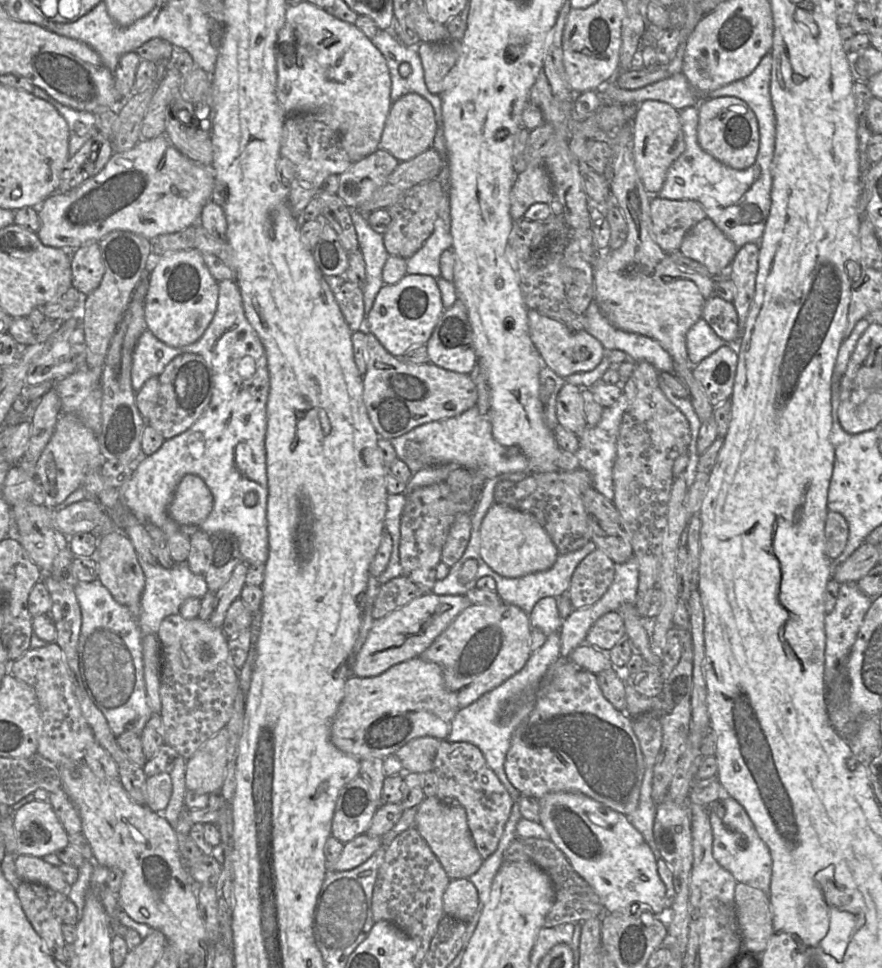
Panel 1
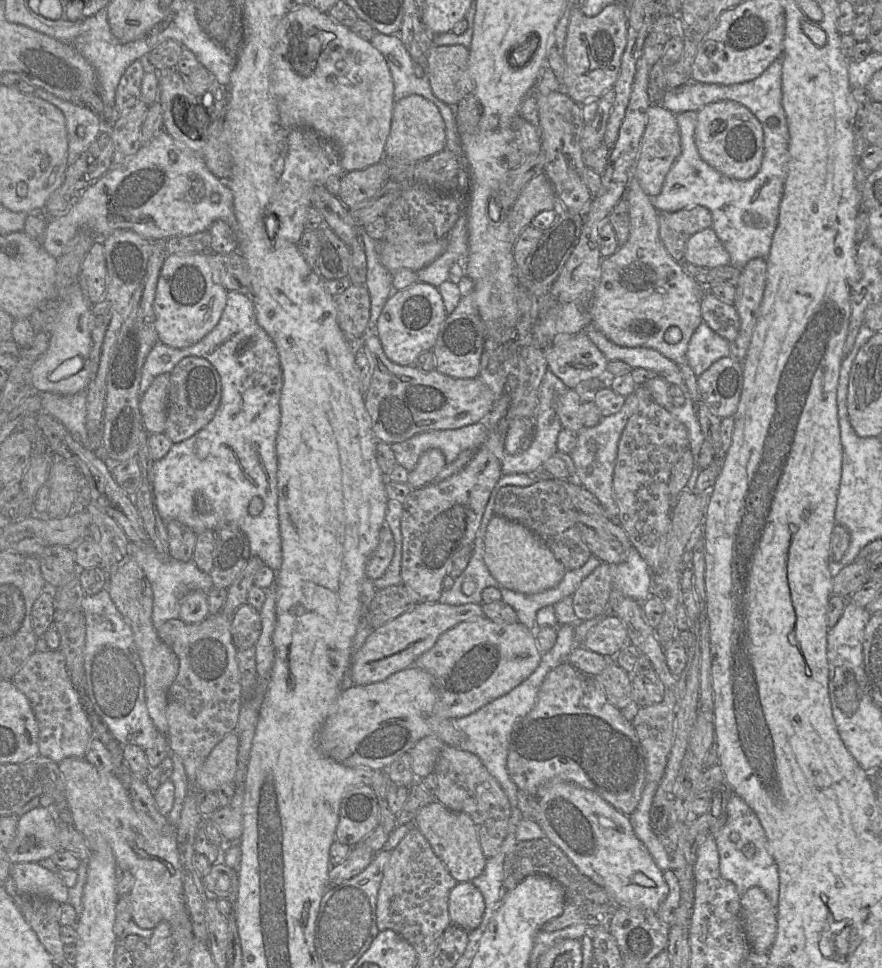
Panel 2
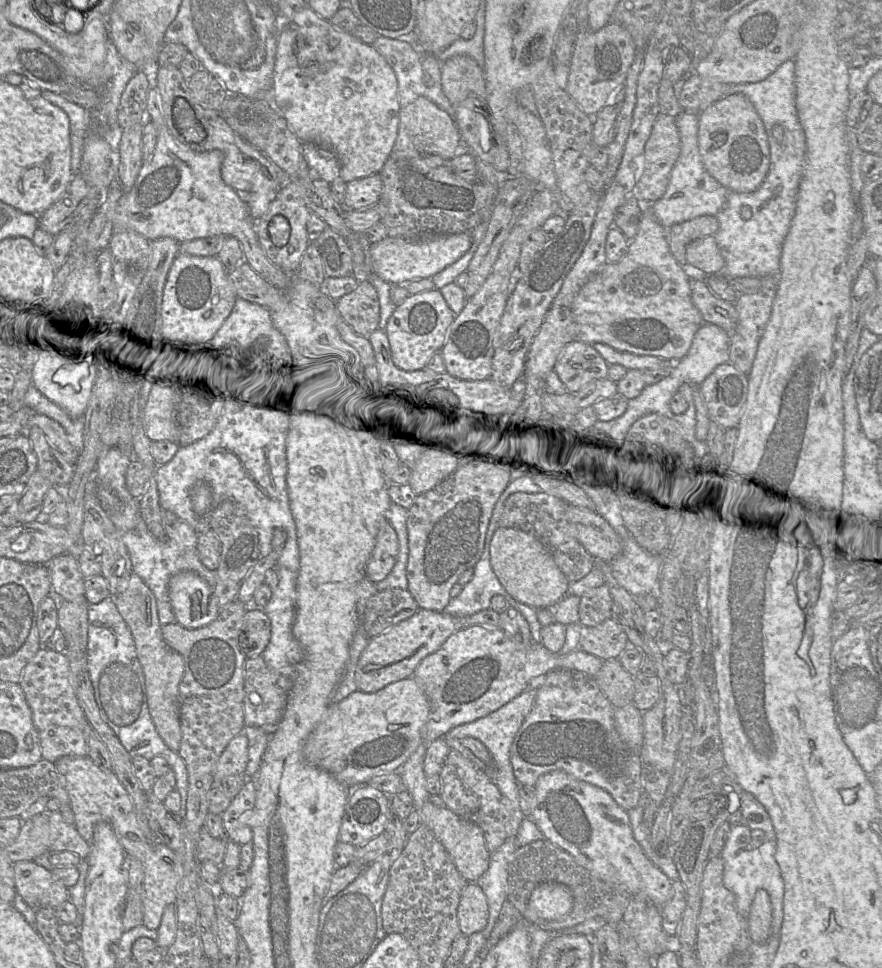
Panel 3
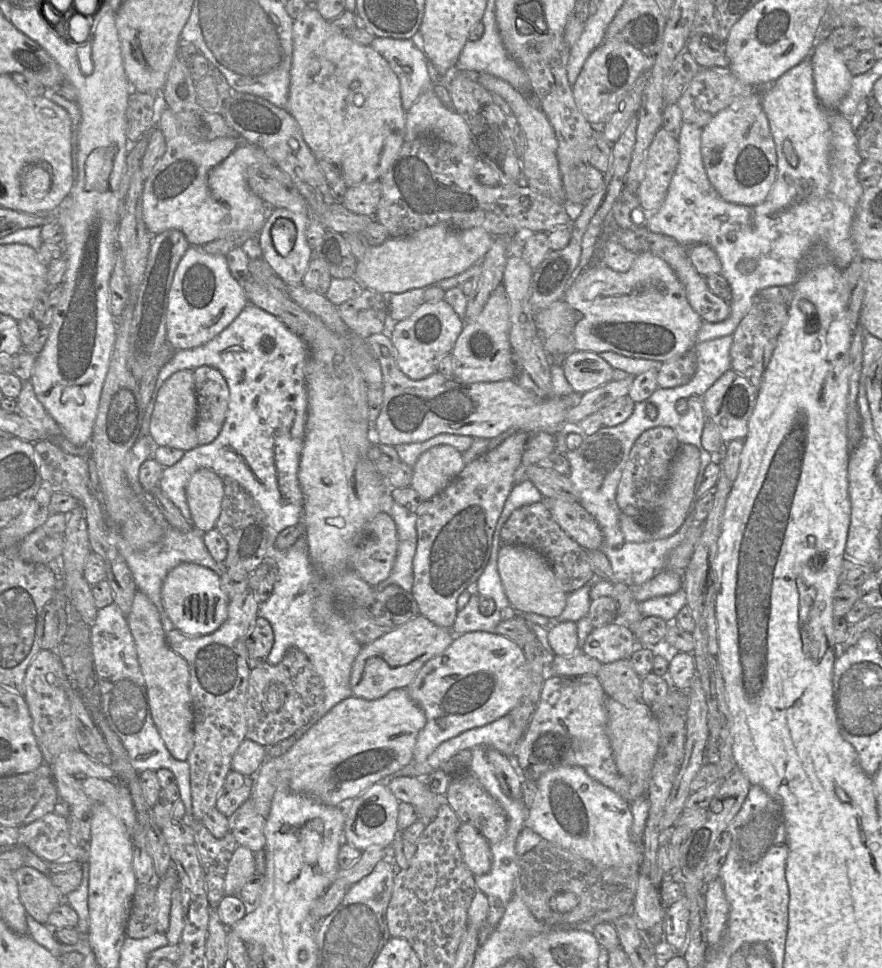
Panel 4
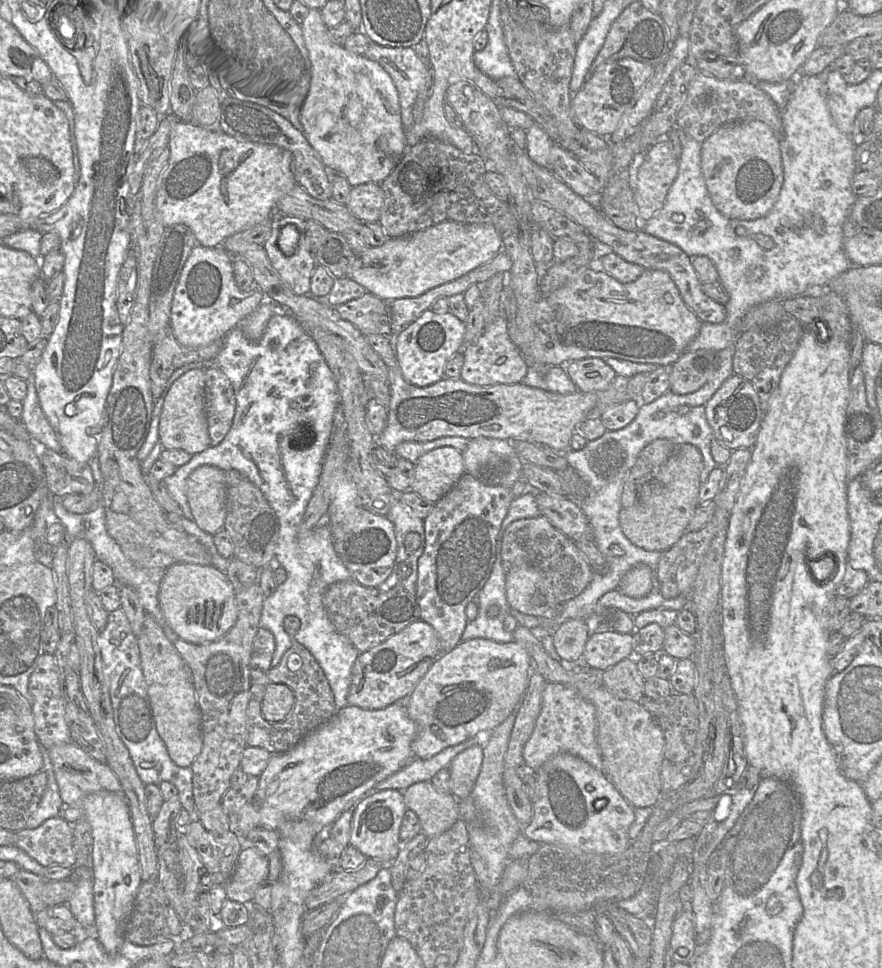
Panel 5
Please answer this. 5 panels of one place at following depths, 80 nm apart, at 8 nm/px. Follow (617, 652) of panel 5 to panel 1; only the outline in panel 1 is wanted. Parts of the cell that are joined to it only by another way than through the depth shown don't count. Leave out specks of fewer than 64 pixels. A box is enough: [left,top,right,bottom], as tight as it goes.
[585,611,626,651]

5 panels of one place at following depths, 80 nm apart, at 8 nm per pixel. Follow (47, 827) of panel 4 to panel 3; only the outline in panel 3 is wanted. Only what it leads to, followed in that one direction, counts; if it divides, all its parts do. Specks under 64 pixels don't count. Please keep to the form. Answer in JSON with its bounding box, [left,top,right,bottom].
[48,812,90,859]

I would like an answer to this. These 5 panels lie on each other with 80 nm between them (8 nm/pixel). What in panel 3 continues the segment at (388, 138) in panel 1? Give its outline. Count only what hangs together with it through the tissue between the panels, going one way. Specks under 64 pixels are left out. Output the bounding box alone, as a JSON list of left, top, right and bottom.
[392,96,467,159]

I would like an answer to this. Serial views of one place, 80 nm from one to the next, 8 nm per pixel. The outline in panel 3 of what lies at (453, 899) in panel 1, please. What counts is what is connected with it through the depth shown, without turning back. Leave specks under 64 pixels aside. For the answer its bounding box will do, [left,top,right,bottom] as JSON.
[457,883,487,936]

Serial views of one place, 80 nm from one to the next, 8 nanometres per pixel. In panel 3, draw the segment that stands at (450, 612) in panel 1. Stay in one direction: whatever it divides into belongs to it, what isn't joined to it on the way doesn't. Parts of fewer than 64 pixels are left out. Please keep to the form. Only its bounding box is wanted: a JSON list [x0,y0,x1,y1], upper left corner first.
[354,608,500,693]

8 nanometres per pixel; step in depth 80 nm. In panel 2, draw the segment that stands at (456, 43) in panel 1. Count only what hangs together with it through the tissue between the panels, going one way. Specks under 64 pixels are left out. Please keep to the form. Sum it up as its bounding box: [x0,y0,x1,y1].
[427,45,474,107]

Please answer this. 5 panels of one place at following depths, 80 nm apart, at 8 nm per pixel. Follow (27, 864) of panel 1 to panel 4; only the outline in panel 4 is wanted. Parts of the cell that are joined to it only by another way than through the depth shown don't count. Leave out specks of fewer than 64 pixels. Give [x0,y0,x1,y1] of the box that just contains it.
[13,865,65,924]

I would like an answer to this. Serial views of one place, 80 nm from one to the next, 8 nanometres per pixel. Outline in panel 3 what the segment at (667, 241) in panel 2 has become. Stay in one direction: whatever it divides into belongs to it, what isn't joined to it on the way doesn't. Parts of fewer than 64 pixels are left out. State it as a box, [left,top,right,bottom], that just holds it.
[666,215,718,268]

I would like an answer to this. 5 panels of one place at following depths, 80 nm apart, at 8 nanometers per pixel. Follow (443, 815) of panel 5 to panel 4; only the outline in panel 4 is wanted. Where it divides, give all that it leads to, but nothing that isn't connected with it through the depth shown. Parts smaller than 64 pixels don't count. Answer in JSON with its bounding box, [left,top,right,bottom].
[386,776,444,823]

